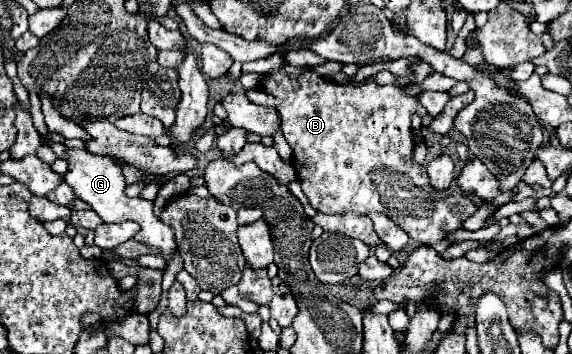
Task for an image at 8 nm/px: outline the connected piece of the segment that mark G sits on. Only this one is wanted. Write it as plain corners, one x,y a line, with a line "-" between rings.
69,148
65,160
67,160
65,182
73,188
73,192
79,200
87,202
91,206
91,210
95,210
99,214
99,218
103,222
107,222
107,218
111,218
111,222
133,220
141,226
141,232
135,236
135,240
159,248
165,260
169,260
173,256
173,252
177,248
175,238
173,238
173,230
167,224
163,224
159,218
155,218
153,202
143,200
143,198
127,198
125,196
125,186
127,184
125,184
123,172
111,158
95,156
91,152
83,150
83,148

